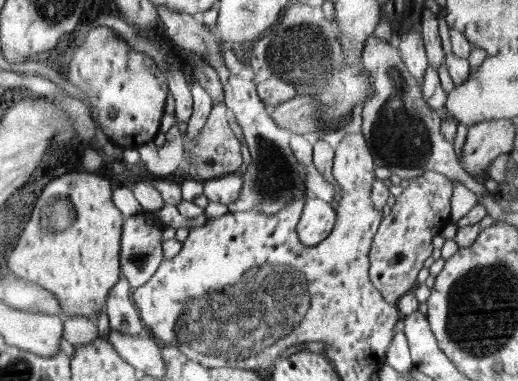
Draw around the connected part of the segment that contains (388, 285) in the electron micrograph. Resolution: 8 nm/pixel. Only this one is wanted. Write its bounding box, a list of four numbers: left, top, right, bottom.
[369,171,453,305]

